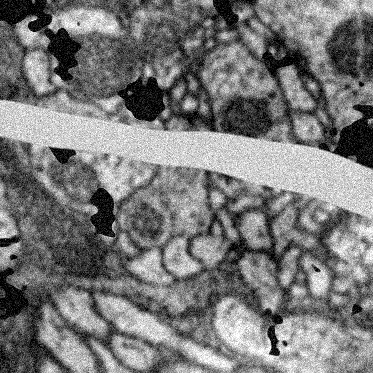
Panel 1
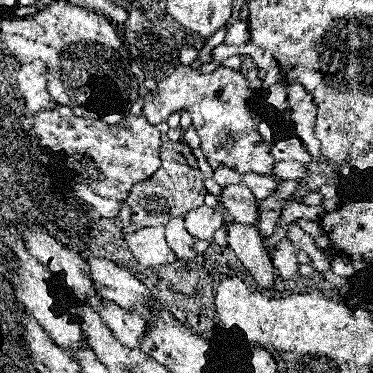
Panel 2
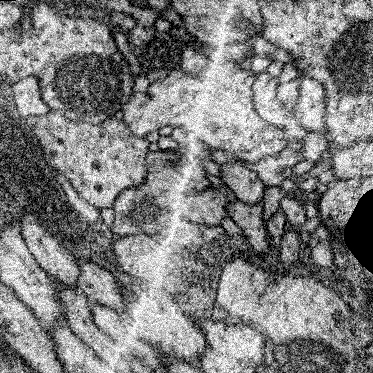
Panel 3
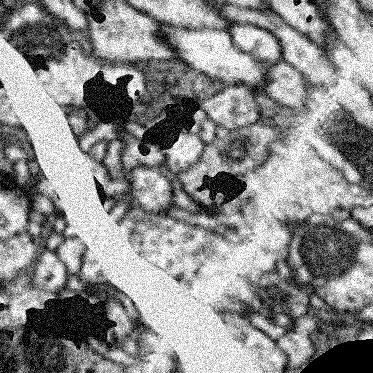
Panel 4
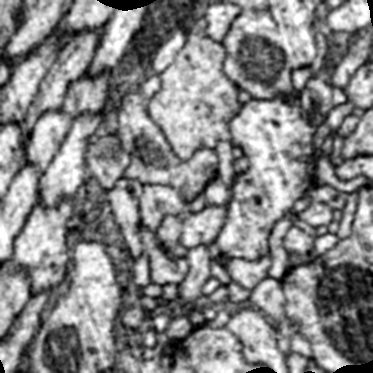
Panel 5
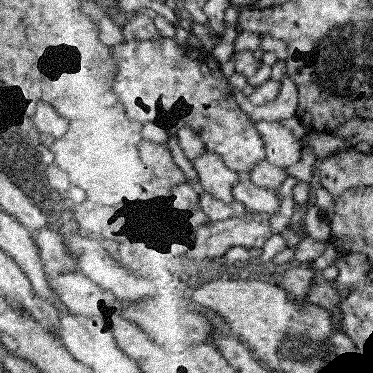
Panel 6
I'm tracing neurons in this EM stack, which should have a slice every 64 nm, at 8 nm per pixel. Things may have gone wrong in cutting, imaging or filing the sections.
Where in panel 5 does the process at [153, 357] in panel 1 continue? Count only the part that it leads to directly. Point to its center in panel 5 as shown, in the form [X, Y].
[46, 138]

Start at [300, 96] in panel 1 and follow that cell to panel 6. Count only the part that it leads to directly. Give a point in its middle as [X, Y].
[267, 93]

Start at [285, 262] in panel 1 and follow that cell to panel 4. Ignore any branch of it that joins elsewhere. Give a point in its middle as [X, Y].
[77, 123]

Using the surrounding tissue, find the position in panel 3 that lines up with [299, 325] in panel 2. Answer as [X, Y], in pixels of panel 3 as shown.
[300, 313]

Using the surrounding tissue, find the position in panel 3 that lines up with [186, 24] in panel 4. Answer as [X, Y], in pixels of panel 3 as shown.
[166, 344]

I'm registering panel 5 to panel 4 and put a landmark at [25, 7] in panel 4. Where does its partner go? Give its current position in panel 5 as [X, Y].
[27, 372]

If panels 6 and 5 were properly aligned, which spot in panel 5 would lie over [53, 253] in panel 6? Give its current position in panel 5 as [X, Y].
[88, 78]

